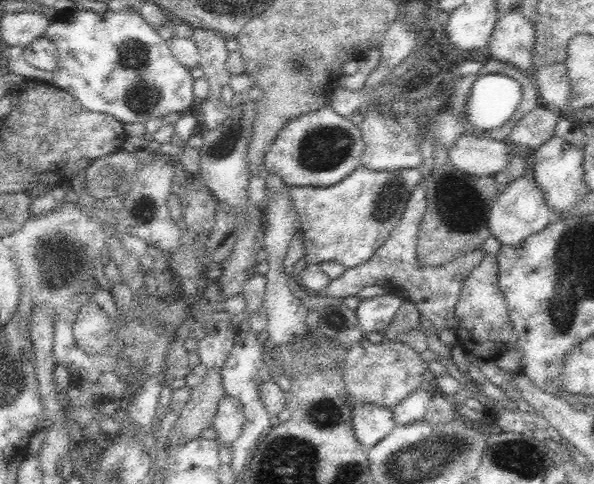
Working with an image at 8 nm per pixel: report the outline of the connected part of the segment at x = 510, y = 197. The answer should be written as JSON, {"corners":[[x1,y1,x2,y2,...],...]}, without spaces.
{"corners":[[518,177,507,183,501,190,494,205,491,207,488,225,491,235,494,235,501,245,518,245,534,233,553,222,561,221,560,214,552,211,546,203,544,192,536,180,528,177]]}

